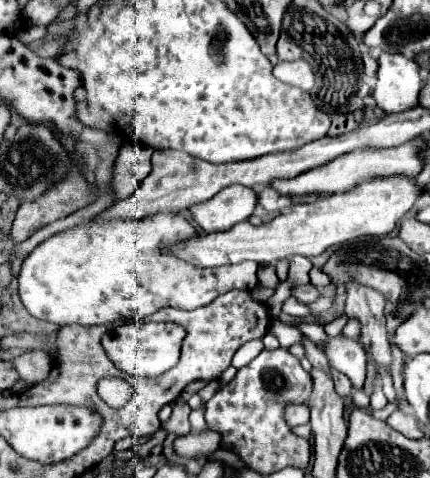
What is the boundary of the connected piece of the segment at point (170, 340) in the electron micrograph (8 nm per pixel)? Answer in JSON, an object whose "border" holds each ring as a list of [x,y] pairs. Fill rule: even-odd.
{"border":[[[132,322],[122,324],[108,330],[102,336],[104,350],[108,358],[120,368],[132,374],[134,378],[156,378],[158,374],[166,372],[164,368],[174,366],[180,356],[180,342],[184,336],[184,328],[170,324],[170,322]],[[156,352],[156,354],[154,354]]]}

